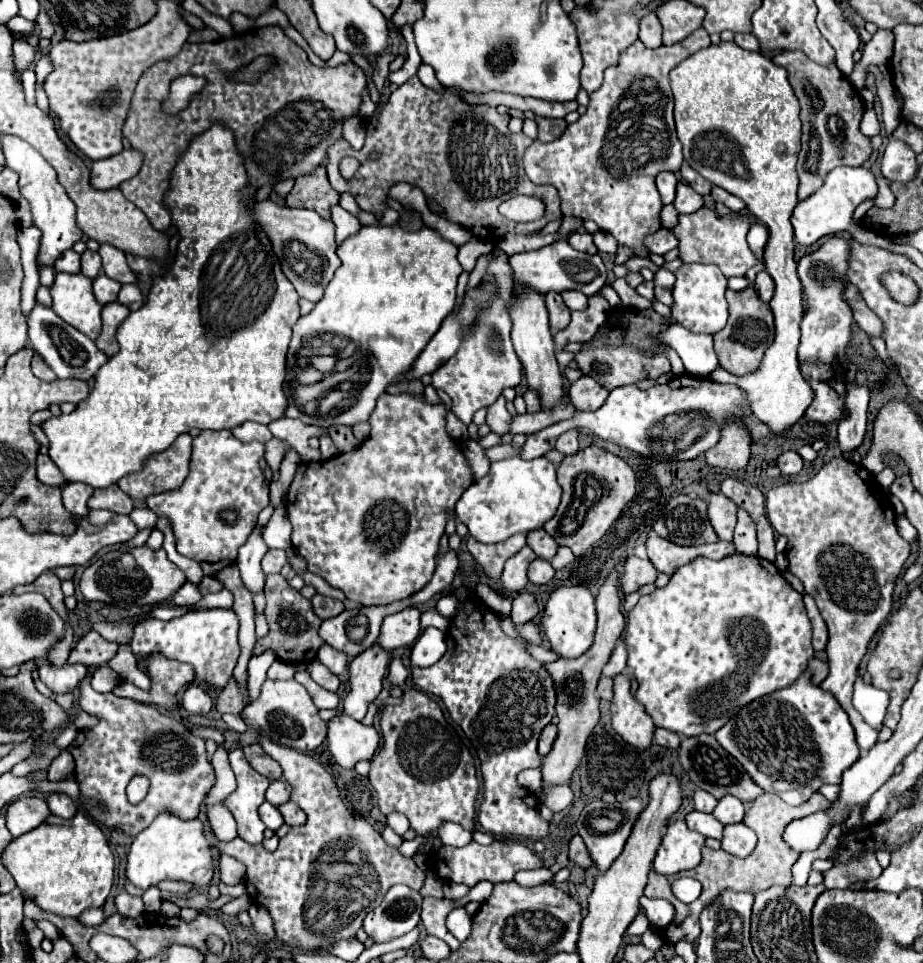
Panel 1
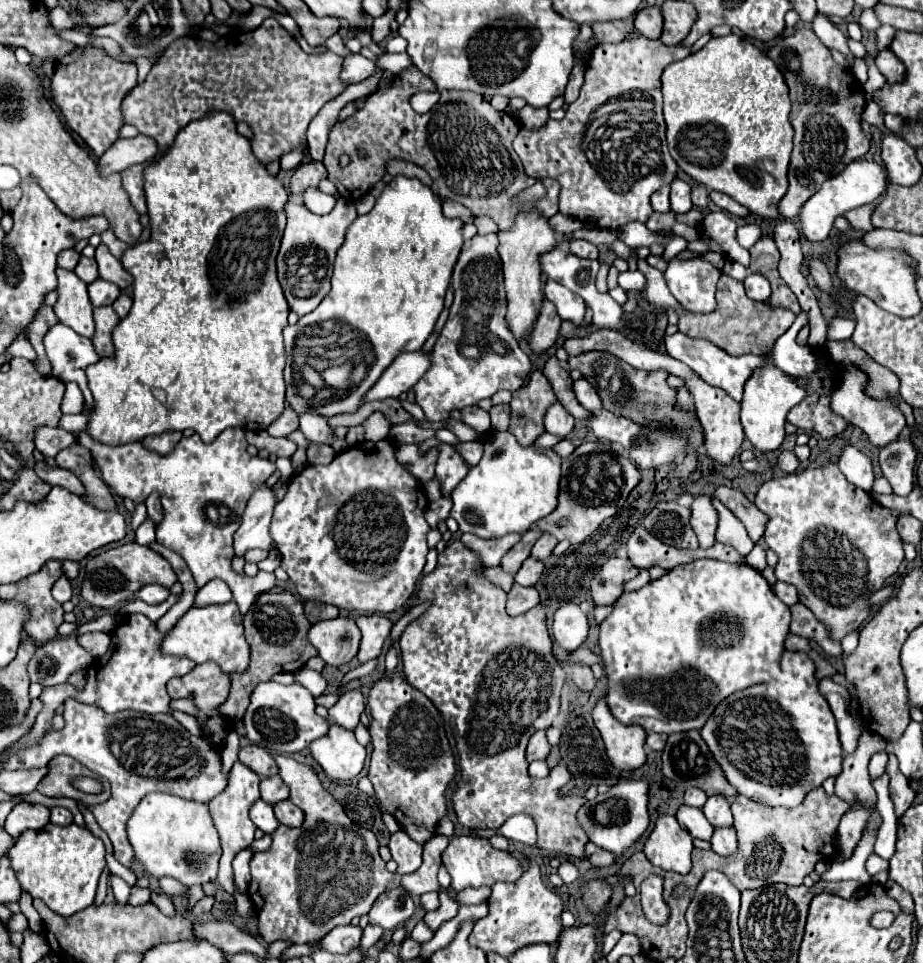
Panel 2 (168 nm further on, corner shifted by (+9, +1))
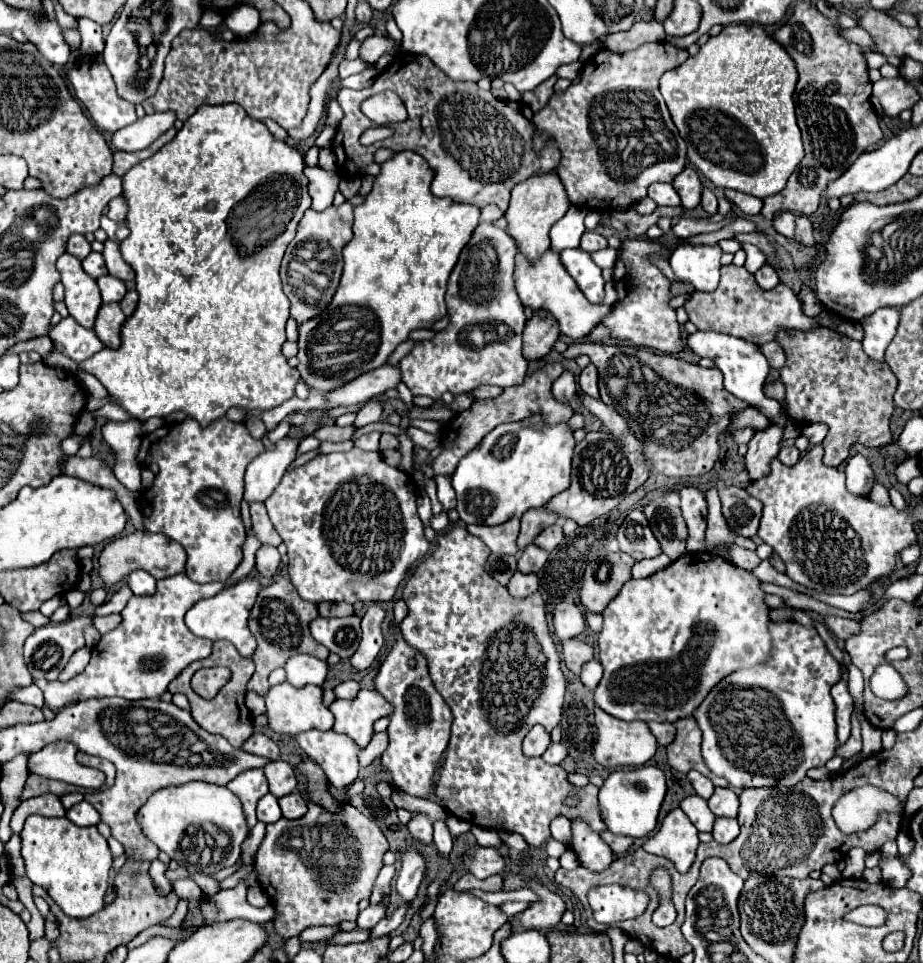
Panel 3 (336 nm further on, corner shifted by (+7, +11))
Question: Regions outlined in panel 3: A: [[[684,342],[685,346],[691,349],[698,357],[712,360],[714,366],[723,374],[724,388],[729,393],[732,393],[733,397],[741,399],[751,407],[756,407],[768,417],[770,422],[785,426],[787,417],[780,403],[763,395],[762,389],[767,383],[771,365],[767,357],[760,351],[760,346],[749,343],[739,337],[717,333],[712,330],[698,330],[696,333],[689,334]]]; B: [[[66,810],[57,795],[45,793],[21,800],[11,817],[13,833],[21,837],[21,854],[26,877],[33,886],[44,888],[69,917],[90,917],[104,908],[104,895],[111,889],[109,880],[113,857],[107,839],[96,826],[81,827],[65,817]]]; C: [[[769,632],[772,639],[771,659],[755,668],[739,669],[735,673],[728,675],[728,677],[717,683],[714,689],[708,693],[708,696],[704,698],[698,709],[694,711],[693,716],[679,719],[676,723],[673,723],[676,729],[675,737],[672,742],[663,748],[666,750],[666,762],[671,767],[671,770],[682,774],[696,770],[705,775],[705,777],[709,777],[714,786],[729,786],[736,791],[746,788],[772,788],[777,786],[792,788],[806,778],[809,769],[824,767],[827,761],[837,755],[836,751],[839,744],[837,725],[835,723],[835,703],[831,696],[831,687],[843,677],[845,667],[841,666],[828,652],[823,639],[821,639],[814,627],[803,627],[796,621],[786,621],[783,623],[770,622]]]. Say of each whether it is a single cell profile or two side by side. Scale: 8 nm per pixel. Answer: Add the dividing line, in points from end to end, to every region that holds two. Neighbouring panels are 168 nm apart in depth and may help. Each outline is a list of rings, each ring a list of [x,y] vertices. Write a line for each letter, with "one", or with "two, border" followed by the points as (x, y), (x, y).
A: one
B: two, border (64, 816), (47, 817), (40, 814), (30, 814), (25, 819), (19, 834)
C: two, border (694, 716), (701, 731), (700, 751), (704, 763), (729, 785)

